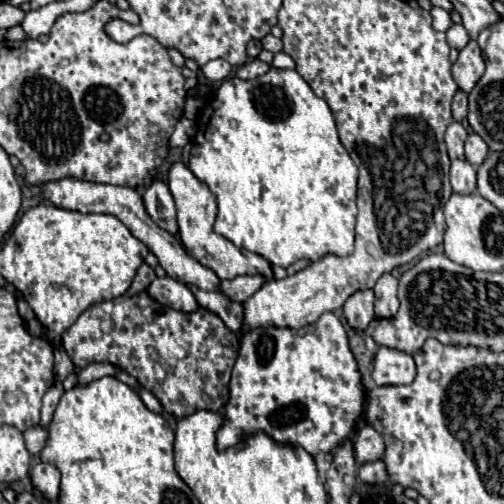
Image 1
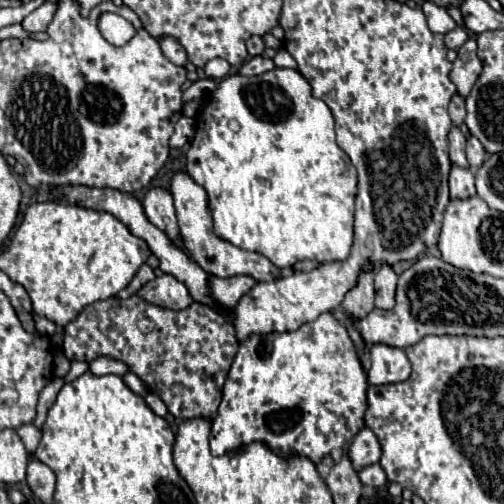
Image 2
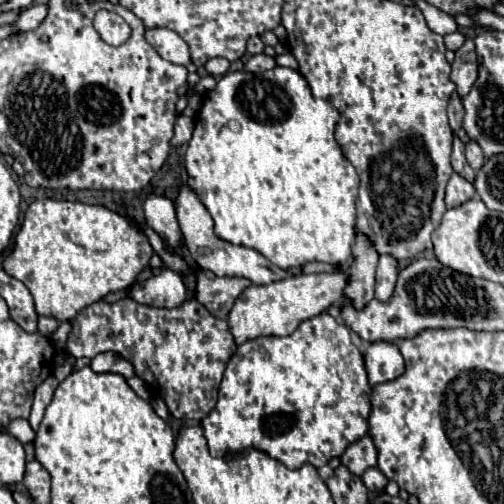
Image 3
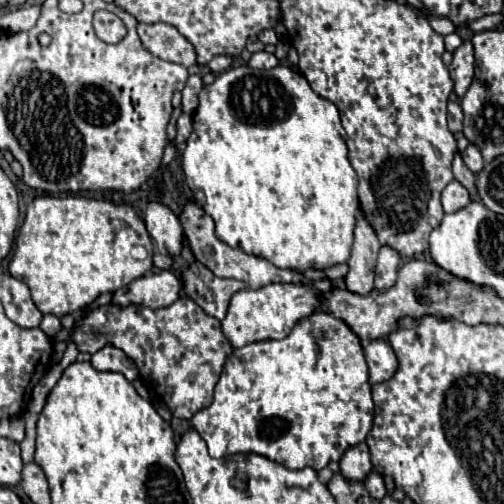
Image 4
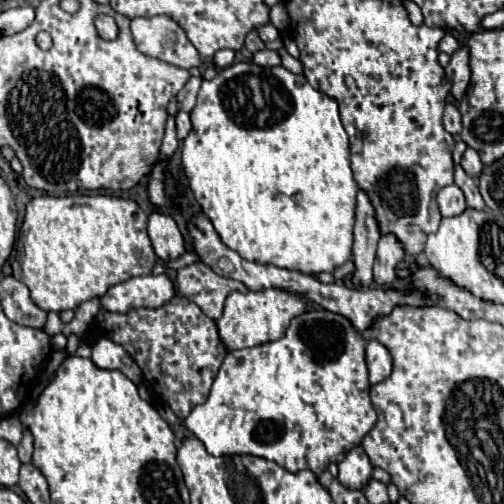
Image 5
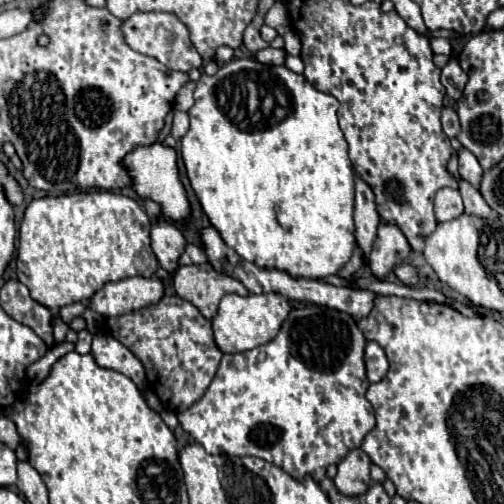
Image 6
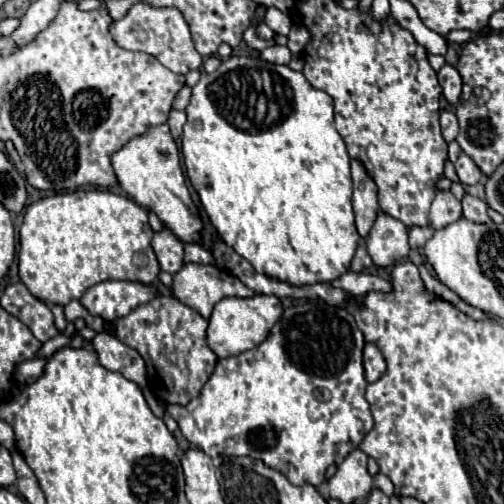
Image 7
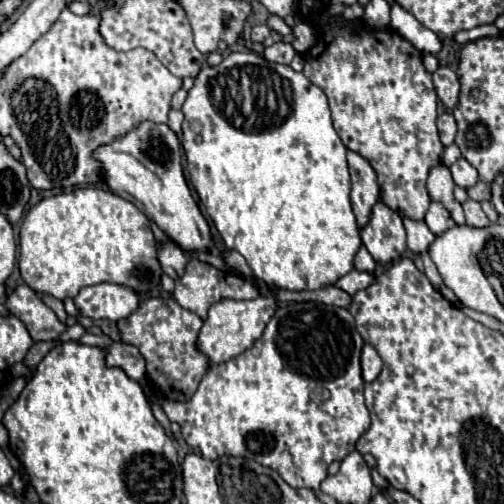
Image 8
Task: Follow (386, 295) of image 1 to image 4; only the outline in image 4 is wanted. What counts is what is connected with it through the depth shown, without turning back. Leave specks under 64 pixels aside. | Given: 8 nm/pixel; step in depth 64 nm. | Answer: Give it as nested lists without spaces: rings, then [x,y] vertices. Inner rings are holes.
[[[382,246],[378,254],[378,264],[376,264],[376,288],[386,290],[392,288],[398,276],[398,266],[400,266],[400,254],[394,248]]]

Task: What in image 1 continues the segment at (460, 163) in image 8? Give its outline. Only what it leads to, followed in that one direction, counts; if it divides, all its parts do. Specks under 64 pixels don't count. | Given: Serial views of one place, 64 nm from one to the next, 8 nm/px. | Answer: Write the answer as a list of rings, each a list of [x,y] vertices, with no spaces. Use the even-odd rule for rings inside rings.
[[[474,132],[468,136],[464,148],[466,148],[466,160],[468,160],[472,166],[476,166],[476,168],[484,162],[484,158],[486,158],[486,154],[488,154],[486,142],[484,142],[478,134],[474,134]]]

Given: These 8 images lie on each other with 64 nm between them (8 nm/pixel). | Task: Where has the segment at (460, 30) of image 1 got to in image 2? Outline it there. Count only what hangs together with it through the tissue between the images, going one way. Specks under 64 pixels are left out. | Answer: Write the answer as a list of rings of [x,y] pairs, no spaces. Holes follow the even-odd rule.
[[[458,26],[458,28],[454,28],[454,30],[450,30],[450,32],[444,36],[446,46],[448,46],[448,48],[452,48],[452,50],[458,50],[466,40],[468,40],[468,36],[466,36],[466,32],[464,32],[460,26]]]

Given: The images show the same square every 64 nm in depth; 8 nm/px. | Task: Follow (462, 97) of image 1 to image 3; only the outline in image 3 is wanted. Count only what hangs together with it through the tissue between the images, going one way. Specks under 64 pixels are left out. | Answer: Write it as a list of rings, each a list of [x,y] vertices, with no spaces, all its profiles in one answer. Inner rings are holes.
[[[454,96],[448,104],[448,120],[450,120],[450,128],[454,132],[458,132],[462,128],[462,118],[464,118],[464,106],[462,100],[458,96]]]

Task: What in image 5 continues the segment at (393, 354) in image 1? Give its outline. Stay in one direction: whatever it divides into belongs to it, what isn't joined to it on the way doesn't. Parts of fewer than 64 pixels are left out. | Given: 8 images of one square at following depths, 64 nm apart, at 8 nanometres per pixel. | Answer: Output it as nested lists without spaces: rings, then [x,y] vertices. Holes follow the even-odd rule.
[[[370,340],[366,344],[366,364],[370,374],[370,384],[382,382],[392,372],[392,356],[378,340]]]

